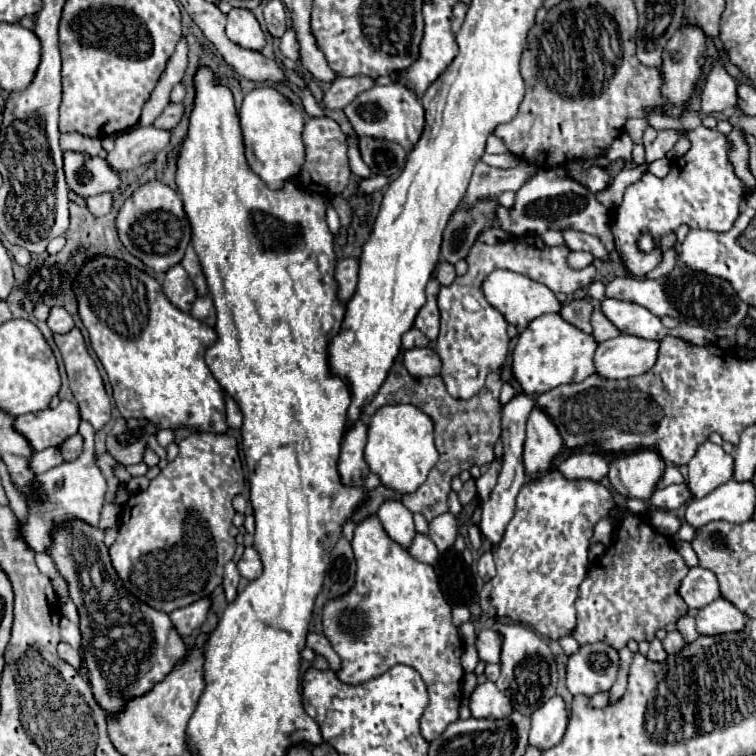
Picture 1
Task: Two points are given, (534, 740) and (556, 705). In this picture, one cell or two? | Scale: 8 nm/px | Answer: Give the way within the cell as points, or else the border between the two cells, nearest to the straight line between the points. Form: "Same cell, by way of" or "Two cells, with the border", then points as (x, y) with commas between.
Same cell, by way of (547, 723)

